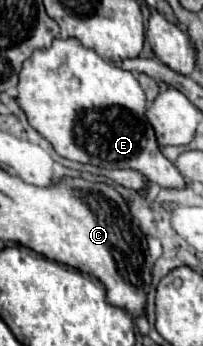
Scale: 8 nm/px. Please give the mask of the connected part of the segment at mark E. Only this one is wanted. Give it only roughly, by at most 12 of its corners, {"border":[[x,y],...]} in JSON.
{"border":[[76,38],[36,50],[16,100],[60,156],[186,186],[132,72]]}

